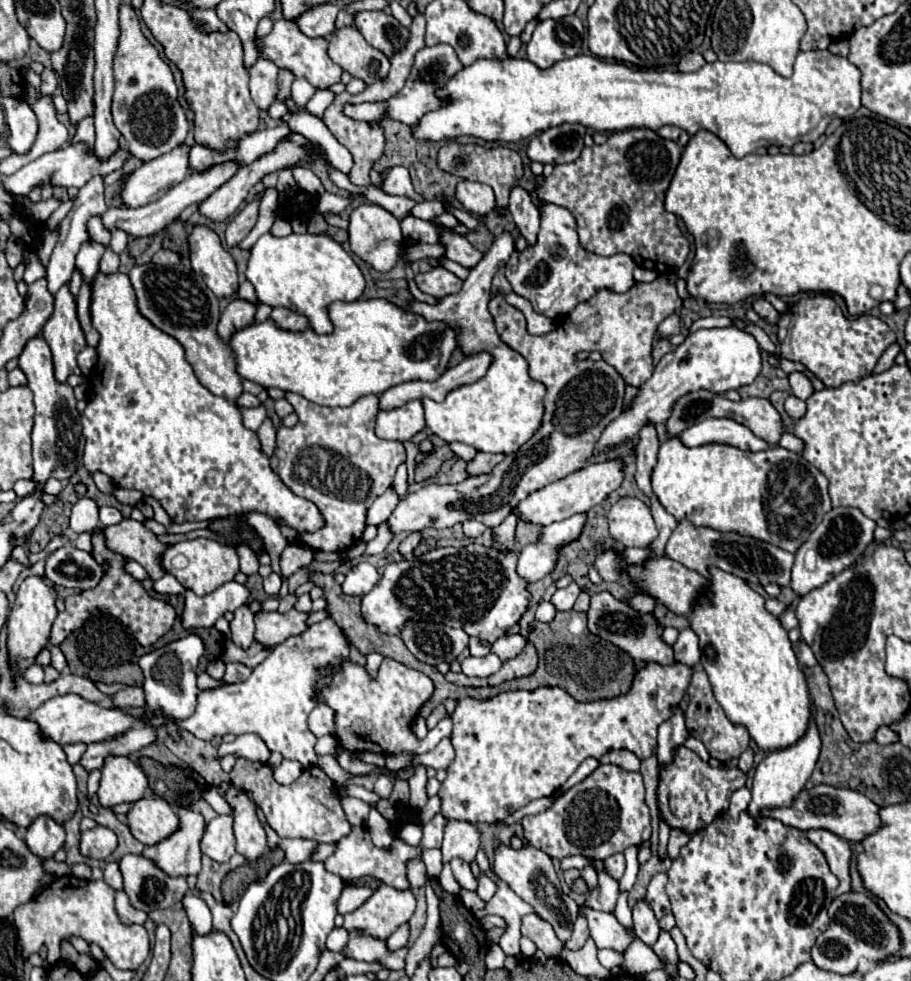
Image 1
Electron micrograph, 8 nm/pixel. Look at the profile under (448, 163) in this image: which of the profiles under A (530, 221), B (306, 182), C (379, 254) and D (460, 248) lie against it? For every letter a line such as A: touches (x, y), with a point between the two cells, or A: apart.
A: touches (508, 196)
B: apart
C: apart
D: apart

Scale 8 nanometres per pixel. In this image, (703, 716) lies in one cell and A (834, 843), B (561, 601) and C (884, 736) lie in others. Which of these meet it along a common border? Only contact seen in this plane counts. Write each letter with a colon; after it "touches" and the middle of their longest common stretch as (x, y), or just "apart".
A: apart
B: apart
C: apart

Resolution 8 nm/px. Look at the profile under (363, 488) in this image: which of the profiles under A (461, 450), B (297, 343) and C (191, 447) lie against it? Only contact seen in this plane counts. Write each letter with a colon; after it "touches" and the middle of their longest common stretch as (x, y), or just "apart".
A: apart
B: touches (328, 405)
C: touches (301, 497)

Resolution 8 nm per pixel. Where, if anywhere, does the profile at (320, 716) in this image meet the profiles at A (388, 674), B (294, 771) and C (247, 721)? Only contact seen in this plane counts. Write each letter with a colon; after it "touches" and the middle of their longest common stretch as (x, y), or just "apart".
A: touches (334, 714)
B: apart
C: touches (308, 721)

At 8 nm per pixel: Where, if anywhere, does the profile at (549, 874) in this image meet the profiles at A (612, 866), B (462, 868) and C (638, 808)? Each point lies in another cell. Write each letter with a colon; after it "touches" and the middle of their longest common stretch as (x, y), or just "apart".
A: apart
B: apart
C: touches (541, 850)

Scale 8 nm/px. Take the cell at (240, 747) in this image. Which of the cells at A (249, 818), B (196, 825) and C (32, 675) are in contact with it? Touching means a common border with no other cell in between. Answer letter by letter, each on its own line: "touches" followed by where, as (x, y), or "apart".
A: apart
B: apart
C: apart

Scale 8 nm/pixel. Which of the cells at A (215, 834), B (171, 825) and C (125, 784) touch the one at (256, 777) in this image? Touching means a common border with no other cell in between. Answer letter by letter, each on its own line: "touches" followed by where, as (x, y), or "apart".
A: apart
B: apart
C: apart

